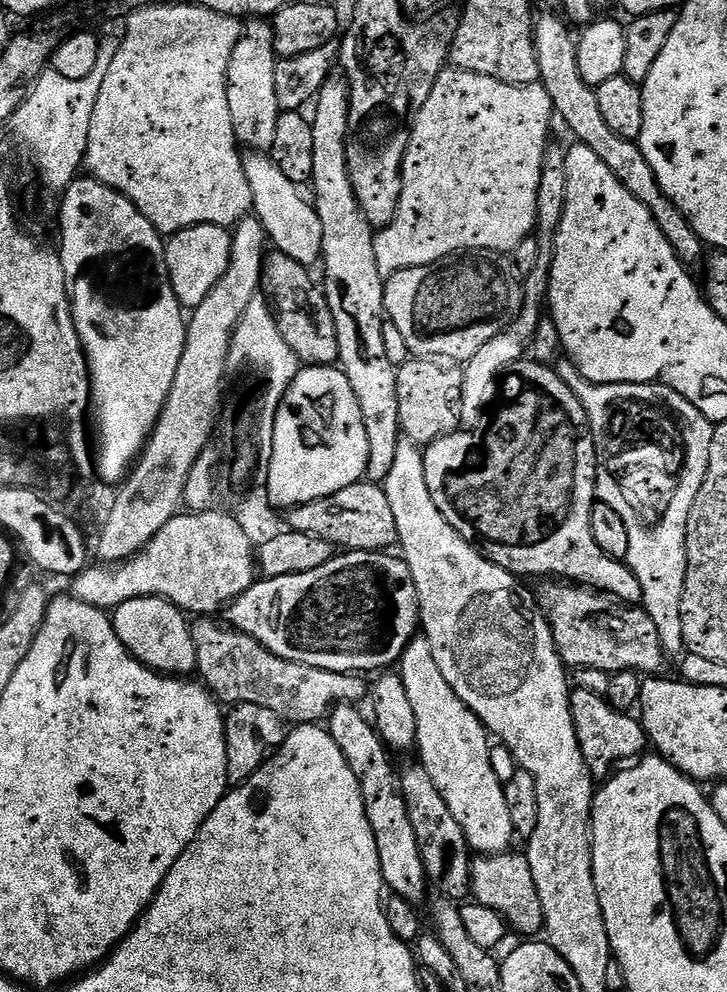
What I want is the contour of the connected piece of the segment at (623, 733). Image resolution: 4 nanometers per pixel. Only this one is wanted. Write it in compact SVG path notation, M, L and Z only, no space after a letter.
M577 687L572 692L572 717L582 758L586 758L586 766L594 778L607 778L613 775L625 762L643 757L649 747L650 741L644 732L644 725L635 715L614 710L608 705L605 697L590 694L590 690Z

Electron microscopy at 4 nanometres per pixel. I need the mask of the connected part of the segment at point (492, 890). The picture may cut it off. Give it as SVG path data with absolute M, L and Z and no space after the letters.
M516 850L495 854L480 854L472 861L471 899L482 906L490 906L513 933L524 936L520 938L536 938L544 932L544 915L542 914L542 898L538 898L538 886L534 886L534 874L530 874L530 862L527 855L516 853Z

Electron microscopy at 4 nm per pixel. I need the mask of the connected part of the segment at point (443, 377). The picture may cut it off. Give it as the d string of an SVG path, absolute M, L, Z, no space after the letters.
M409 358L397 367L396 377L400 427L411 443L427 446L460 428L464 373L459 367L445 366L432 358Z

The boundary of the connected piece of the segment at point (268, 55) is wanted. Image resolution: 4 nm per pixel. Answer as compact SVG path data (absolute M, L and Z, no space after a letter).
M264 18L249 19L240 29L240 37L228 67L226 102L230 102L230 122L234 122L236 143L256 154L271 153L274 146L281 114L274 87L277 63L271 23Z

